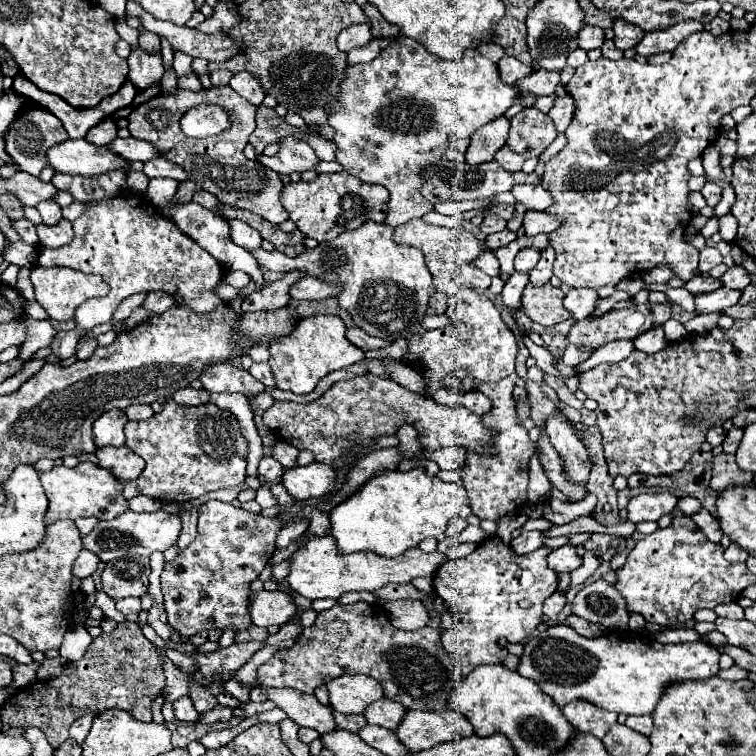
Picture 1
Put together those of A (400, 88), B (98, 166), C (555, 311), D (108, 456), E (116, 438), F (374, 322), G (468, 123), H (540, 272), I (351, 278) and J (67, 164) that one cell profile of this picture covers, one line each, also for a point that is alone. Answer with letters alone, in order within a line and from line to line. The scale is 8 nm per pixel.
A G
B J
C
D
E
F I
H

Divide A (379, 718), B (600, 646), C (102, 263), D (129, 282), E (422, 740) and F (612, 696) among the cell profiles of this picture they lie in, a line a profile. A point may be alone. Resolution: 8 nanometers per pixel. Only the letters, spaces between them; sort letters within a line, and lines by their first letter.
A
B F
C D
E

